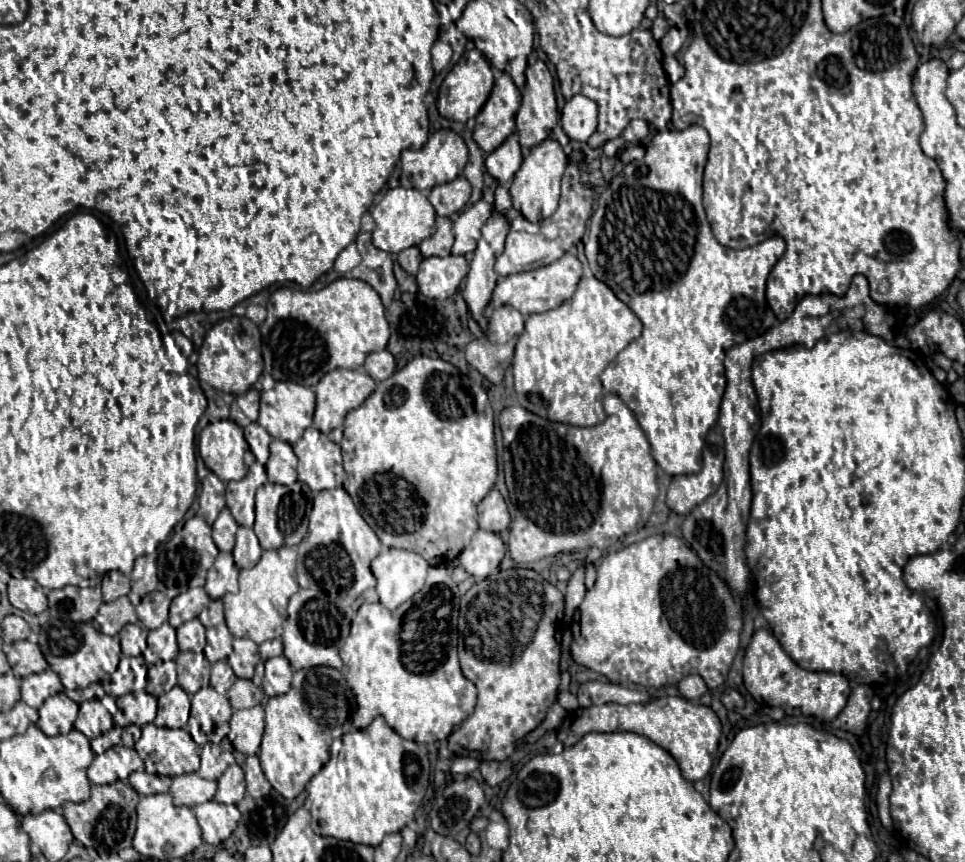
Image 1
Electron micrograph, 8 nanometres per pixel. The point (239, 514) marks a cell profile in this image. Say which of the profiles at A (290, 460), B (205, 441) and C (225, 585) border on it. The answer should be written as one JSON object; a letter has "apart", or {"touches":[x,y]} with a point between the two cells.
{"A":{"touches":[266,473]},"B":{"touches":[245,475]},"C":"apart"}

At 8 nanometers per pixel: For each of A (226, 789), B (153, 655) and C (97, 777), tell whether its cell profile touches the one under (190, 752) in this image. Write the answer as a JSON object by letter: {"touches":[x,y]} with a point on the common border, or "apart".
{"A":"apart","B":"apart","C":{"touches":[141,758]}}

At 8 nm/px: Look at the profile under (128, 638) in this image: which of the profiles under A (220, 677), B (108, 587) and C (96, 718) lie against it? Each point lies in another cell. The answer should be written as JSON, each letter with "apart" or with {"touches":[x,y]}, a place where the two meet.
{"A":"apart","B":"apart","C":"apart"}

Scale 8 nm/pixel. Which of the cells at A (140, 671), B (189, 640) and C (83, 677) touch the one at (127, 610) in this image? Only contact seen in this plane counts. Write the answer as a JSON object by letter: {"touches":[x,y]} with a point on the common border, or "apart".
{"A":"apart","B":"apart","C":{"touches":[100,630]}}

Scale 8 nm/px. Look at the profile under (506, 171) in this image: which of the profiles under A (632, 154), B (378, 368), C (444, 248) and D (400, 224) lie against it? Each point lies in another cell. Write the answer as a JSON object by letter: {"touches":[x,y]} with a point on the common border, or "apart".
{"A":"apart","B":"apart","C":"apart","D":"apart"}

